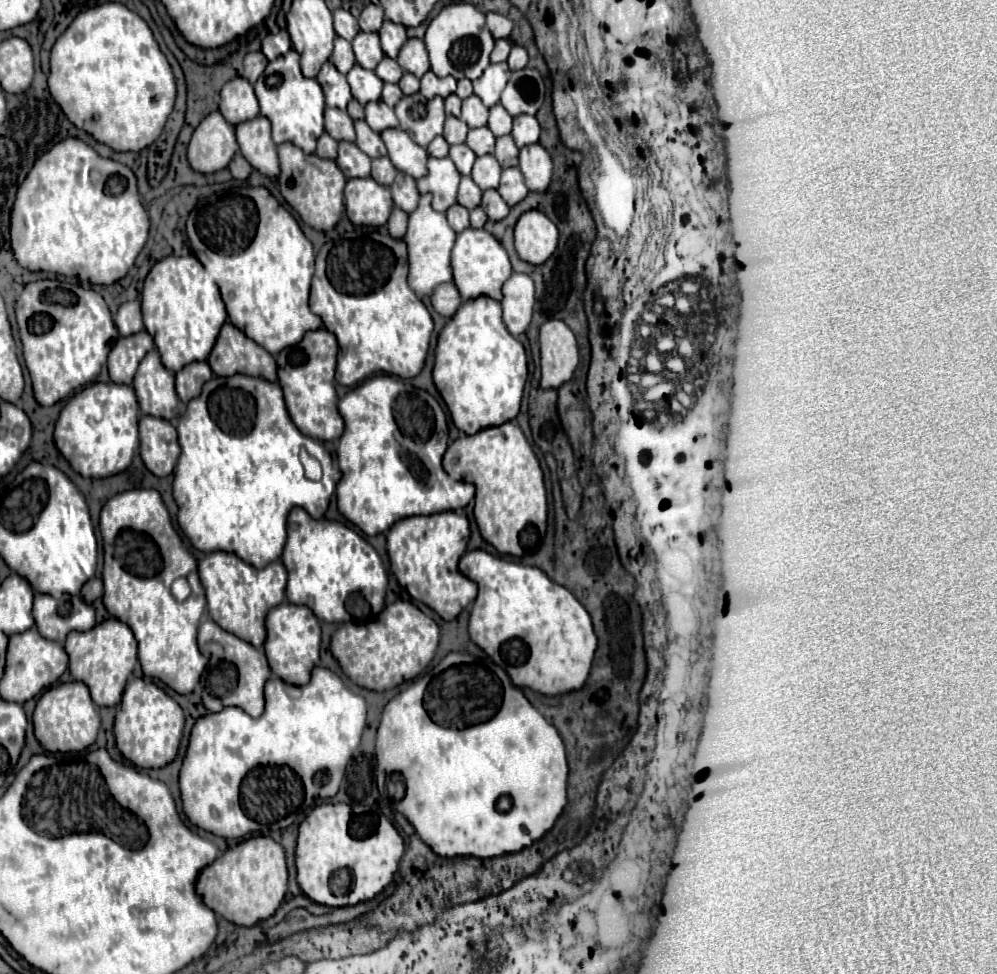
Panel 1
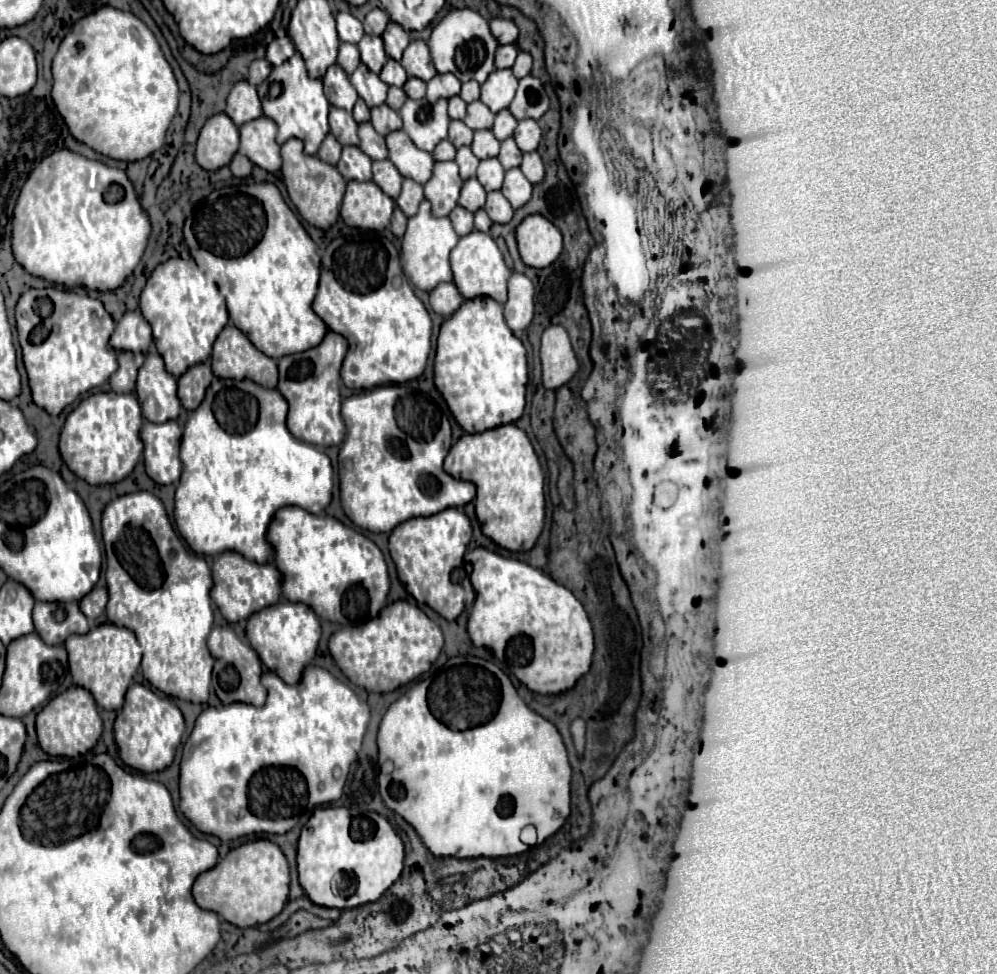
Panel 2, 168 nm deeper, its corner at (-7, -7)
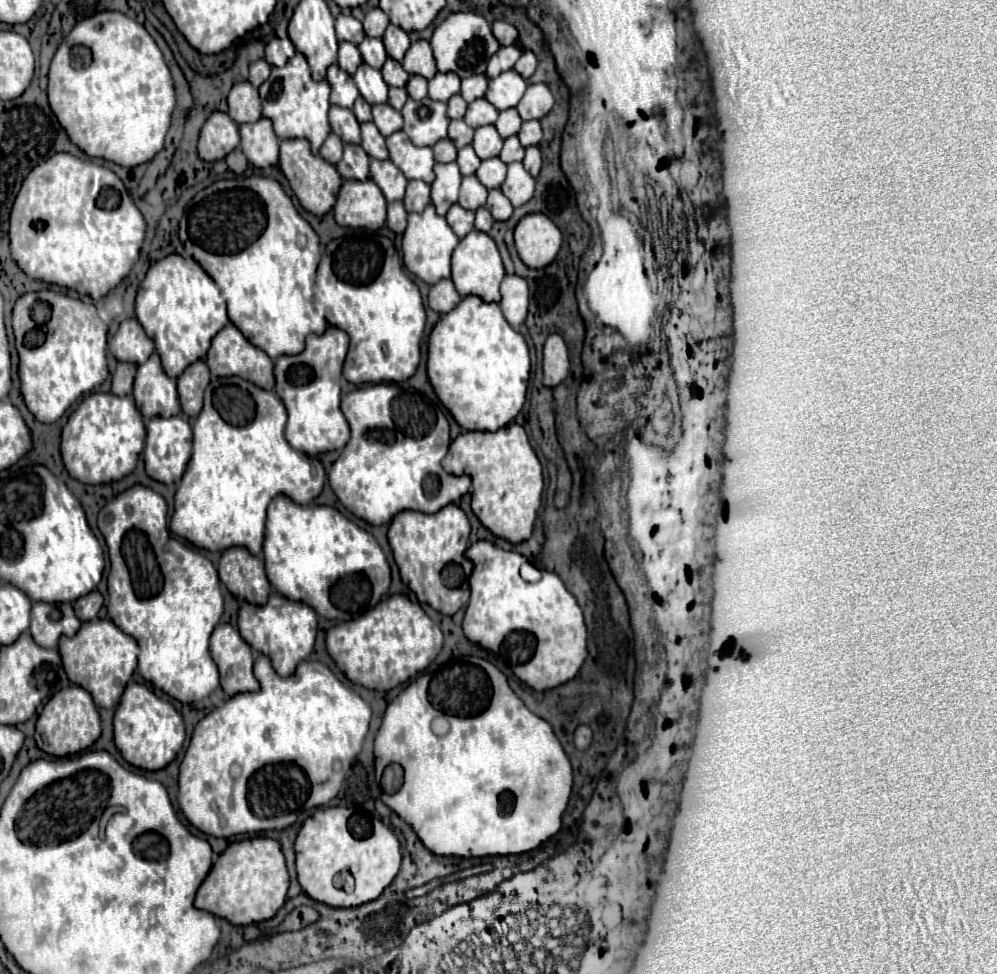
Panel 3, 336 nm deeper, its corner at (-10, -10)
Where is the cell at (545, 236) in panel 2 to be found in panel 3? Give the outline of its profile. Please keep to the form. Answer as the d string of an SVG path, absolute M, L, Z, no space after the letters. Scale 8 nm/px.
M528 214L518 222L514 242L526 266L546 268L562 246L562 232L544 214Z

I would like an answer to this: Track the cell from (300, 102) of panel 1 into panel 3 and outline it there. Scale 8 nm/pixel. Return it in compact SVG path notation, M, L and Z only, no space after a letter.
M296 52L294 58L286 62L282 68L272 68L272 74L268 82L260 86L260 98L262 98L262 114L272 120L274 132L282 140L294 140L294 138L306 138L312 146L312 152L318 154L322 142L330 134L330 124L328 124L328 96L330 96L330 86L326 80L316 82L312 80L310 68L306 58Z

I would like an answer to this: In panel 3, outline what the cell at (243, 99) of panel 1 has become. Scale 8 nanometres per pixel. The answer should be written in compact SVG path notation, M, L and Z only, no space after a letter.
M238 82L228 94L228 116L236 124L256 122L262 118L262 106L258 90L250 82Z

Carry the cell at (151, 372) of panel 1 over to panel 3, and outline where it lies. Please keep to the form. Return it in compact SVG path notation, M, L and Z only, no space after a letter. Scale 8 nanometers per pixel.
M156 352L148 358L148 362L138 366L134 380L134 400L146 420L154 416L170 418L180 414L176 380L166 376Z

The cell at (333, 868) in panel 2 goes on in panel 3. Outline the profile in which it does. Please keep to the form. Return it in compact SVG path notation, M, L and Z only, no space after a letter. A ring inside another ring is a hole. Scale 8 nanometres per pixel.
M334 806L334 808L318 808L318 810L302 824L302 828L300 828L300 832L298 832L298 838L296 838L296 870L298 870L298 882L300 882L302 890L304 890L312 900L318 900L318 902L322 902L322 904L328 904L328 906L332 906L332 908L362 906L362 904L366 904L366 902L376 900L376 898L382 894L382 890L396 878L396 874L398 874L398 870L400 870L400 858L402 858L402 854L400 854L400 842L398 842L398 838L394 836L394 832L392 832L388 826L384 826L382 822L380 822L380 828L378 828L376 822L374 822L374 826L370 826L370 832L364 832L364 834L368 834L368 836L360 836L360 838L354 836L354 832L350 830L350 816L348 816L348 810L346 810L346 808L340 808L340 806ZM340 874L350 874L350 876L352 876L352 882L346 882L342 888L338 888L338 886L334 884L334 878L338 878Z

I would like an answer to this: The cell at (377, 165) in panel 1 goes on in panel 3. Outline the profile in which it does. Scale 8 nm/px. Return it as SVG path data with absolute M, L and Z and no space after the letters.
M372 160L370 174L372 174L372 180L378 184L378 188L384 192L388 202L404 198L404 190L406 190L408 180L394 166L392 160Z

